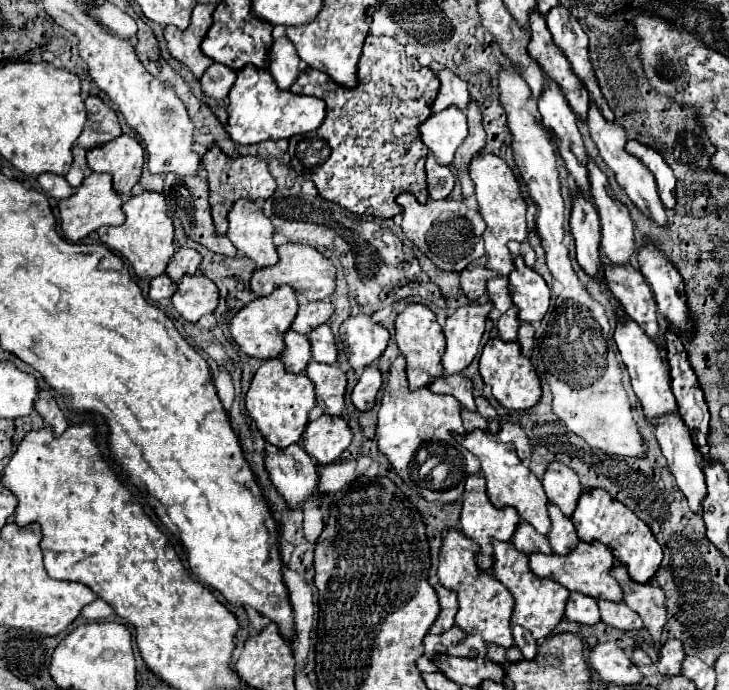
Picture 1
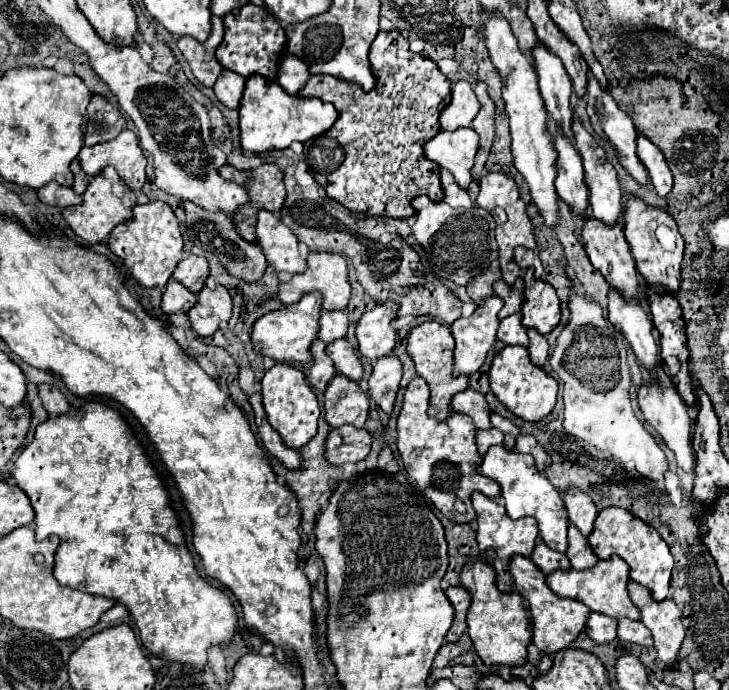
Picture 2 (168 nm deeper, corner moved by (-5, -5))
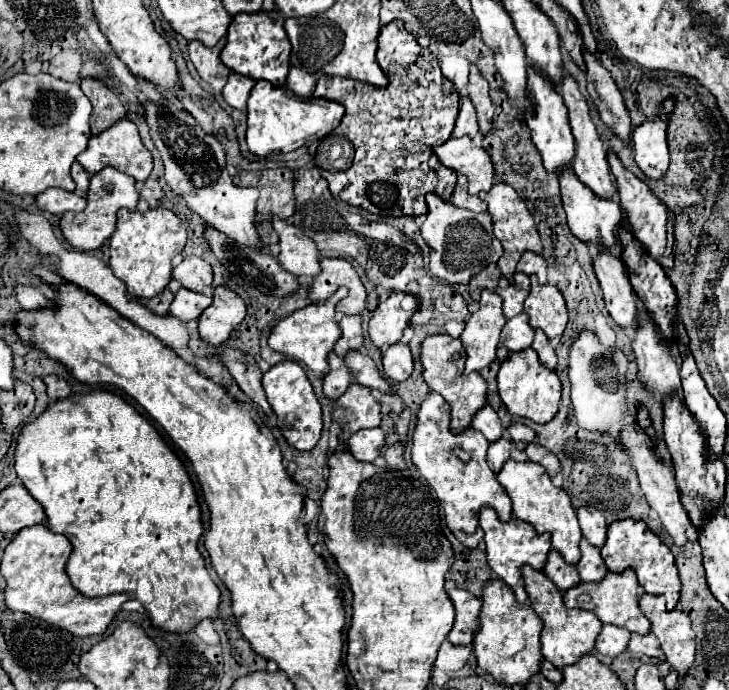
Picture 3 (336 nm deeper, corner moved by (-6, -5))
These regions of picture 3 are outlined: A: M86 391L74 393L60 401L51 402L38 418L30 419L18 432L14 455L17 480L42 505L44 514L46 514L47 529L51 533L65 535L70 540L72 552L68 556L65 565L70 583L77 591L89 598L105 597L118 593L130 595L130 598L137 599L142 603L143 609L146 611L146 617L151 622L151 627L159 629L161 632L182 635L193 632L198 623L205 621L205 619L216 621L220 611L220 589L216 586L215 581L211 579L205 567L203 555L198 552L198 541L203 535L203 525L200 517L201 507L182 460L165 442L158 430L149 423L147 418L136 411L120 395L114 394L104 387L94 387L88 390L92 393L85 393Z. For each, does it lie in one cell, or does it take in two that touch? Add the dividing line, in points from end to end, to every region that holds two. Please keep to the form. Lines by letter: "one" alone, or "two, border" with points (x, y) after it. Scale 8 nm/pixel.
A: one

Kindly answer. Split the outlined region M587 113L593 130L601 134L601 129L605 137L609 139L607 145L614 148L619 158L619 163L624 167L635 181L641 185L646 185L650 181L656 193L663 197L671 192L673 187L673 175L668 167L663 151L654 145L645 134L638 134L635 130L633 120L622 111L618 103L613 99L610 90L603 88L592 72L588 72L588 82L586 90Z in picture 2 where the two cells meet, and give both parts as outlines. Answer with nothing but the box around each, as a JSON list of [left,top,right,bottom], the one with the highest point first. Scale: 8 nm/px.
[[586,72,648,185],[636,134,673,198]]

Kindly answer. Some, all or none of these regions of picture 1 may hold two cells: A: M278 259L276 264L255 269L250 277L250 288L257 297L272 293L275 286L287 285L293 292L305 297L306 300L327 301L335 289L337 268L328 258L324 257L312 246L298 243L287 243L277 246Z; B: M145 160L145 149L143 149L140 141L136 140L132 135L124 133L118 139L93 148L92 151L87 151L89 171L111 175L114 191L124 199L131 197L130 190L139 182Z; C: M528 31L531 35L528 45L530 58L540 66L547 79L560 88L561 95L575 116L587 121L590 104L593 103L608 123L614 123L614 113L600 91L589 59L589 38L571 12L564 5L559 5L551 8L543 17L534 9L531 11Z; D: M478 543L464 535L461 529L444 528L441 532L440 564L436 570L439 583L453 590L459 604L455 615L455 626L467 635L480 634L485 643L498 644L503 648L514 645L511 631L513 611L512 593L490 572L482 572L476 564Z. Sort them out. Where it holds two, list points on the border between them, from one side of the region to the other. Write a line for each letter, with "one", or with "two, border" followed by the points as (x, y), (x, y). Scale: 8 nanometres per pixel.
A: one
B: one
C: two, border (545, 17), (546, 27), (553, 43), (567, 59), (570, 70), (585, 87), (591, 102)
D: one

